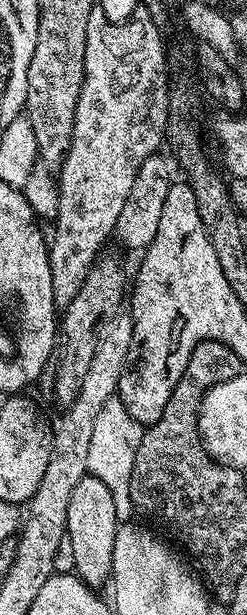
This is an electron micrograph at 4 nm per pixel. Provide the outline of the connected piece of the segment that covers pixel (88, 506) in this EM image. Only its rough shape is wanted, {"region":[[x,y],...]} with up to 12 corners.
{"region":[[80,479],[65,540],[73,572],[95,591],[111,580],[119,524],[112,491]]}

